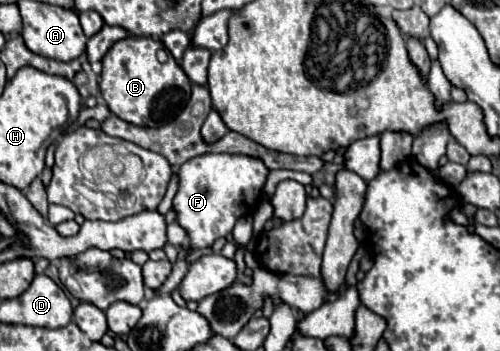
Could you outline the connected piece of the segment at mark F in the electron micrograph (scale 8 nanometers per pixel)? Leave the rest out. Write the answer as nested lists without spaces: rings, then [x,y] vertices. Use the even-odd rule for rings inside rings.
[[[201,154],[179,166],[179,188],[173,196],[173,210],[179,226],[189,234],[189,244],[181,246],[169,278],[157,290],[159,294],[169,294],[179,286],[189,268],[187,256],[191,250],[211,246],[215,238],[227,236],[239,218],[251,216],[257,210],[267,174],[269,170],[261,158],[249,158],[245,154]]]

